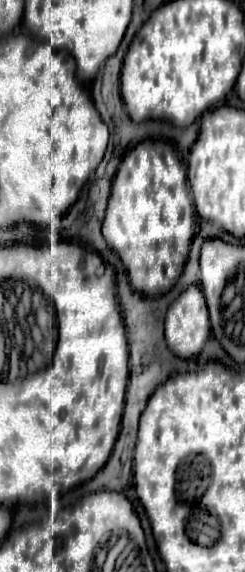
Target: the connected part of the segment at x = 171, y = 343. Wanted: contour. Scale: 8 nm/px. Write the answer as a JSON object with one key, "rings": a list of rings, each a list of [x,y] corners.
{"rings":[[[198,284],[188,286],[166,312],[166,344],[180,356],[196,356],[210,334],[208,308]]]}

